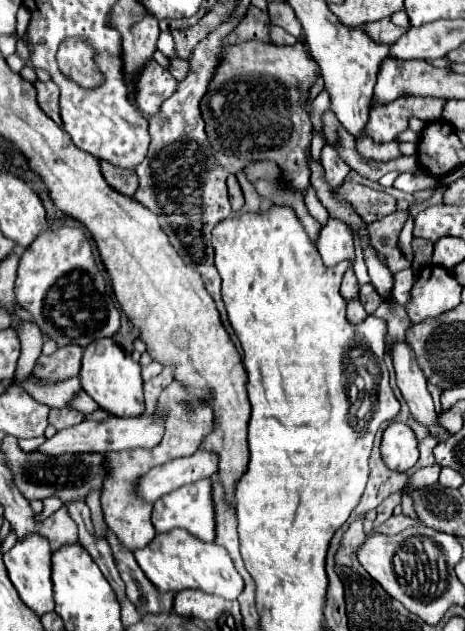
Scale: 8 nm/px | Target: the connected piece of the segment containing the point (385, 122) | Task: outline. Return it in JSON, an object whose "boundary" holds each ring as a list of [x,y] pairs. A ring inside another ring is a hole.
{"boundary":[[[399,97],[387,105],[373,105],[371,119],[363,129],[363,135],[375,143],[389,143],[407,129],[411,117],[421,121],[439,121],[445,101],[435,97]]]}

